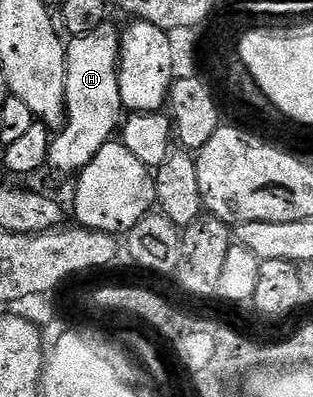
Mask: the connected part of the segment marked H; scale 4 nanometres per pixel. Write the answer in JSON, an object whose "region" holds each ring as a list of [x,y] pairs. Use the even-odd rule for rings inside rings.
{"region":[[[111,23],[97,27],[97,31],[89,31],[80,37],[71,37],[67,47],[67,78],[65,79],[65,103],[67,104],[67,120],[63,128],[51,138],[51,150],[47,156],[50,168],[59,173],[78,174],[105,147],[107,142],[116,136],[125,110],[121,103],[121,87],[119,86],[119,43],[120,30],[114,29]]]}

